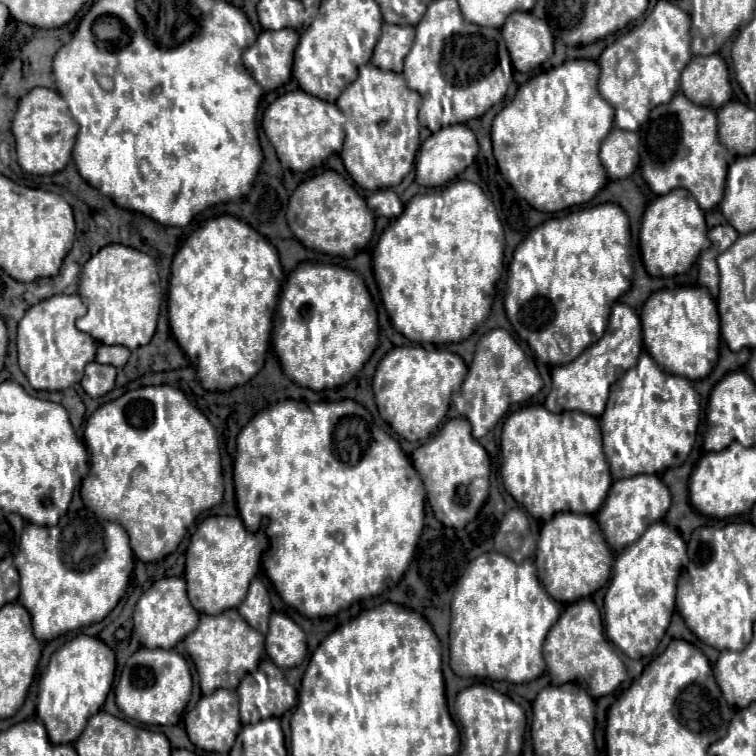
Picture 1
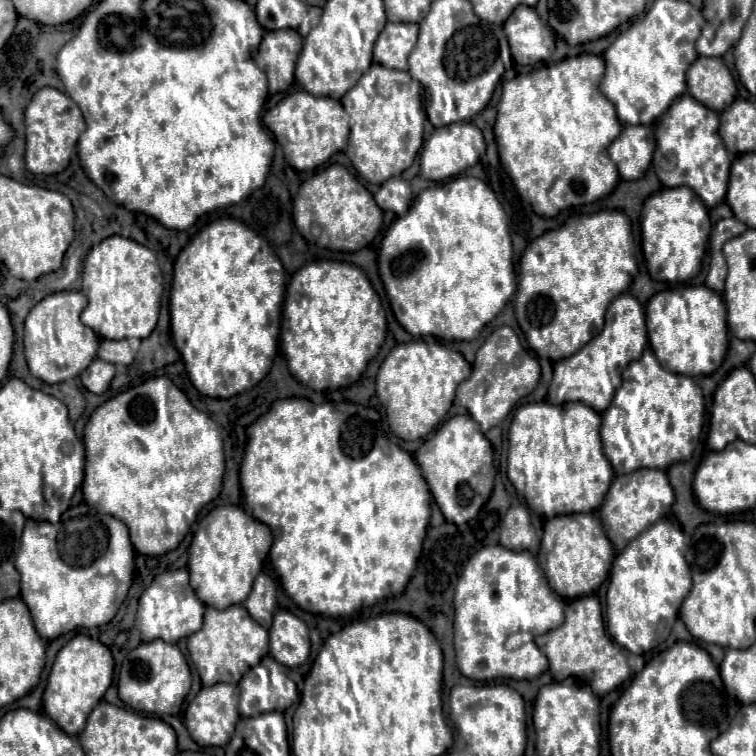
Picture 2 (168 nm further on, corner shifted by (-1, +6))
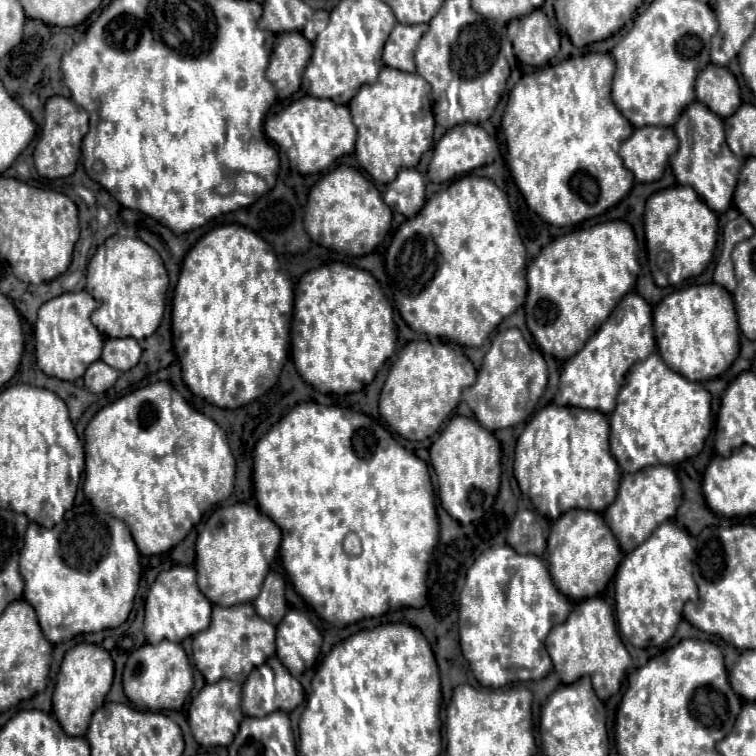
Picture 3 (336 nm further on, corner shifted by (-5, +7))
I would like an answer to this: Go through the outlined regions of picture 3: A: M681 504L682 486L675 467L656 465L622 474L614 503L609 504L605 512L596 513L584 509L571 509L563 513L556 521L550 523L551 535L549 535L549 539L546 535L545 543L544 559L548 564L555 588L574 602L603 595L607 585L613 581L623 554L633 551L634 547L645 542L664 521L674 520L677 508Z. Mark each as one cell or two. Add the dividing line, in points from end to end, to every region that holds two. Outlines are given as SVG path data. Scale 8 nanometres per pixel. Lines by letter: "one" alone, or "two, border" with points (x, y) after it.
A: two, border (602, 513), (604, 521), (623, 553)

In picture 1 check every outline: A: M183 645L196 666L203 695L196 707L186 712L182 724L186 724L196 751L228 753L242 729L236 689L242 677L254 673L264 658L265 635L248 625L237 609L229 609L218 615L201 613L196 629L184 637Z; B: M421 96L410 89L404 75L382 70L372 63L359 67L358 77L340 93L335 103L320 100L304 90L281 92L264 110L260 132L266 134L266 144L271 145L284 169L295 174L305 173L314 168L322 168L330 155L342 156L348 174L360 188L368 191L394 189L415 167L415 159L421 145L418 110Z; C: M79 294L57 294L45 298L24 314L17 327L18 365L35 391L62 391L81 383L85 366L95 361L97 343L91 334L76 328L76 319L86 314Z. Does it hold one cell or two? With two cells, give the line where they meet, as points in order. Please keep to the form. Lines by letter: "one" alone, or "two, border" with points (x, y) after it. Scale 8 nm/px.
A: two, border (235, 690), (219, 687), (203, 695)
B: two, border (335, 102), (345, 117), (345, 136), (340, 155)
C: one

